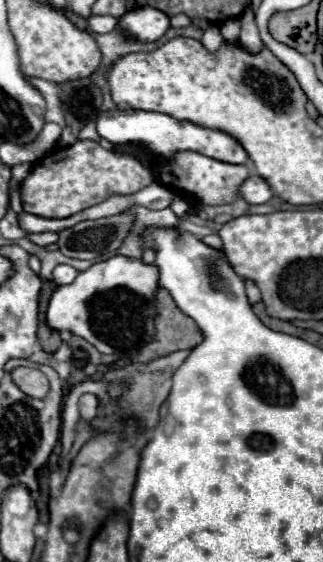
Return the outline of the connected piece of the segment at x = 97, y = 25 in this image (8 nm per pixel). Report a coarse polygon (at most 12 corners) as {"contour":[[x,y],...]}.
{"contour":[[90,16],[88,26],[100,34],[112,32],[120,18]]}

